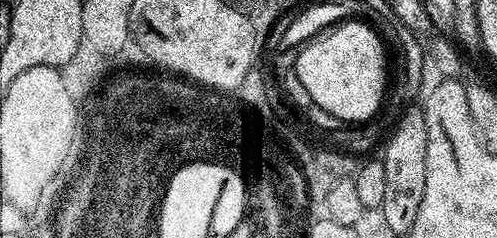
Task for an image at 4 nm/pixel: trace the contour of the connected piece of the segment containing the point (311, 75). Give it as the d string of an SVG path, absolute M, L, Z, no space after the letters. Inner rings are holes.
M350 21L336 24L332 28L336 29L328 37L319 35L306 42L298 50L294 69L313 99L342 123L370 122L383 101L383 45L369 26L362 25L359 21Z

